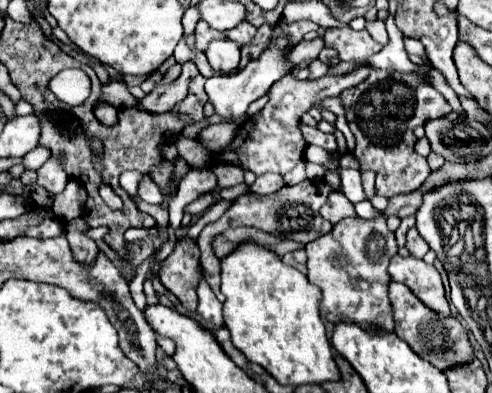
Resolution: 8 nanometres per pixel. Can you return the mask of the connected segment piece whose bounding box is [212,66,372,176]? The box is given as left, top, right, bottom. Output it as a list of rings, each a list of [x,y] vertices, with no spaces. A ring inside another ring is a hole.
[[[364,66],[364,68],[356,68],[356,72],[348,72],[348,76],[332,76],[332,72],[328,72],[326,76],[318,78],[318,80],[296,80],[292,74],[284,76],[282,80],[278,80],[270,88],[268,104],[238,128],[230,146],[226,146],[216,156],[212,154],[212,162],[216,158],[218,162],[238,164],[244,170],[252,170],[256,176],[262,176],[266,172],[274,172],[274,174],[284,176],[298,162],[304,160],[306,142],[304,142],[300,128],[298,128],[300,116],[304,112],[308,112],[316,100],[338,96],[342,90],[364,82],[370,72],[372,72],[372,68]]]

